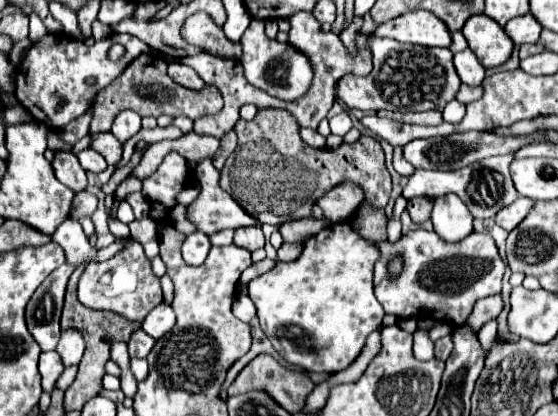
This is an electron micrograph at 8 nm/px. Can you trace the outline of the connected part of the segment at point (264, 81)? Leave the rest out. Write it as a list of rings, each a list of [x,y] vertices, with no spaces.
[[[253,19],[251,25],[247,27],[247,31],[241,37],[241,47],[243,47],[241,65],[243,65],[243,71],[245,71],[245,79],[253,87],[269,93],[271,97],[277,97],[277,99],[283,99],[283,101],[297,101],[311,87],[313,65],[293,45],[279,43],[277,39],[269,39],[263,31],[263,25],[265,25],[265,21]]]

